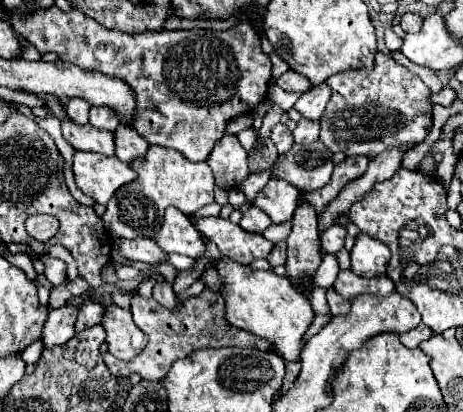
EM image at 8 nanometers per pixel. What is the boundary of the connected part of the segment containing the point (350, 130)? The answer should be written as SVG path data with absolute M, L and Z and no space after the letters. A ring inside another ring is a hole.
M378 52L374 70L334 74L326 84L332 88L332 98L320 118L320 140L332 152L376 156L390 148L416 146L426 140L428 124L432 126L432 92L416 74L396 64L390 56Z

